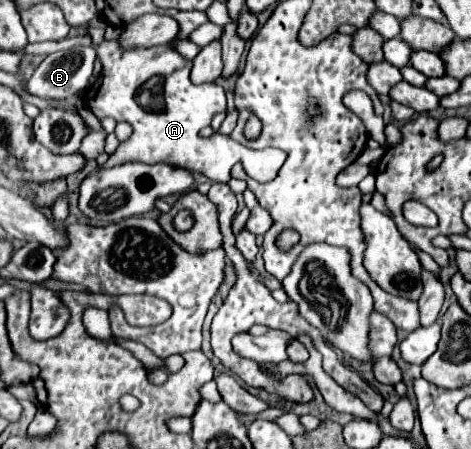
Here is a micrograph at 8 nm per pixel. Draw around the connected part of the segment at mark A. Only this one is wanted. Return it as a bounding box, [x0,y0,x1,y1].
[20,34,286,182]

